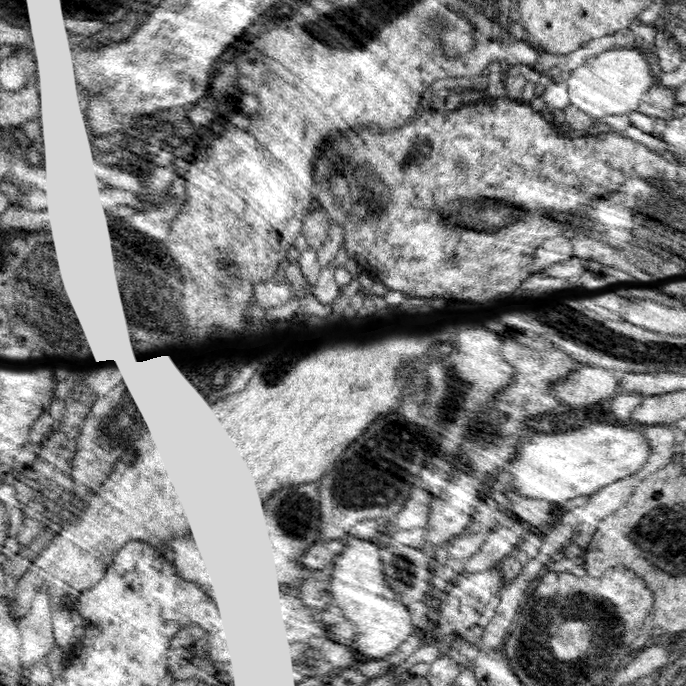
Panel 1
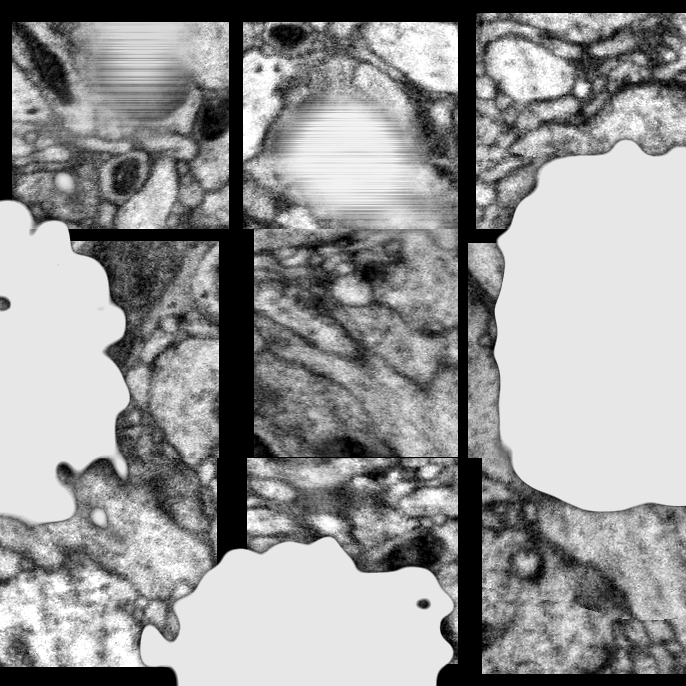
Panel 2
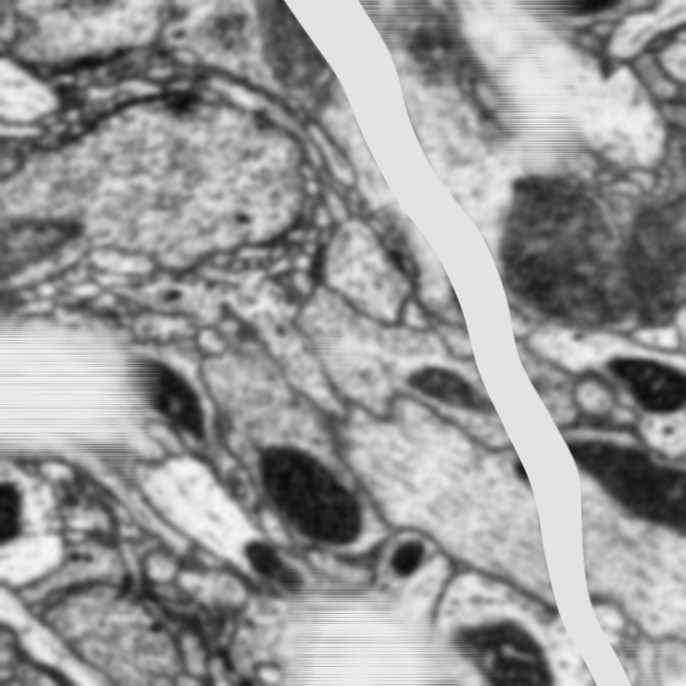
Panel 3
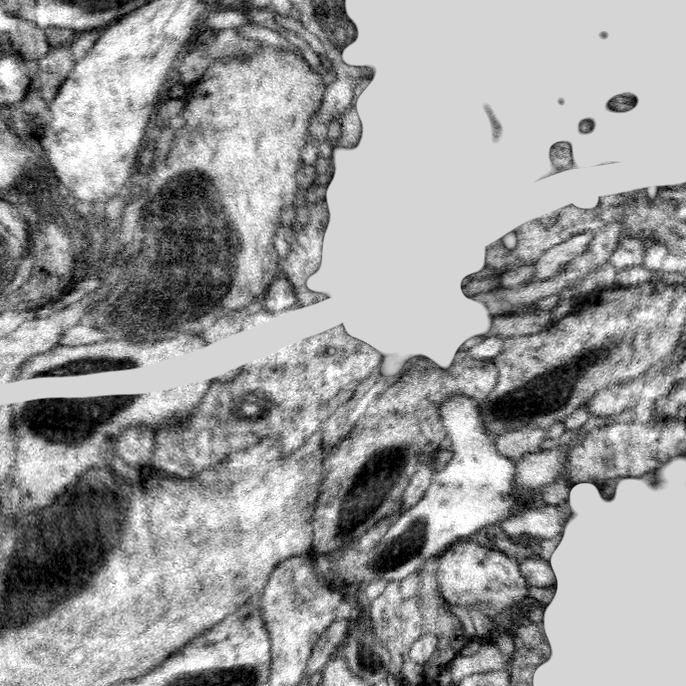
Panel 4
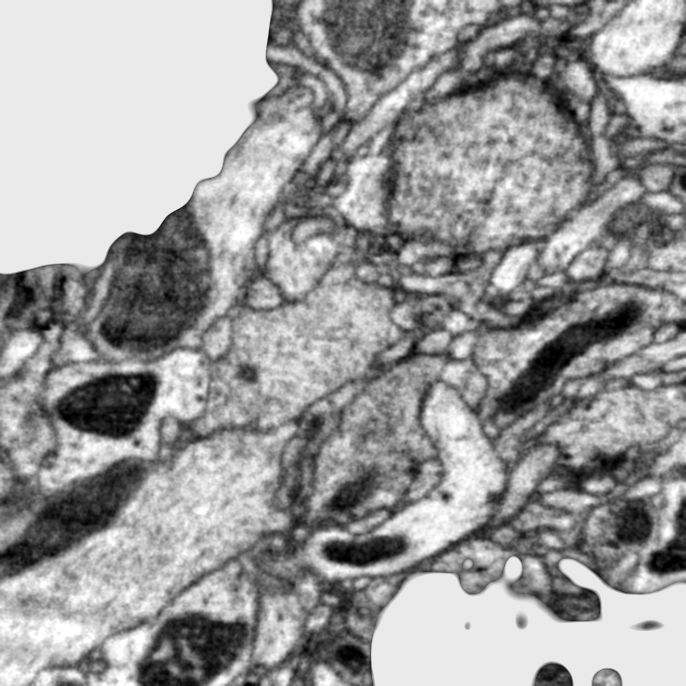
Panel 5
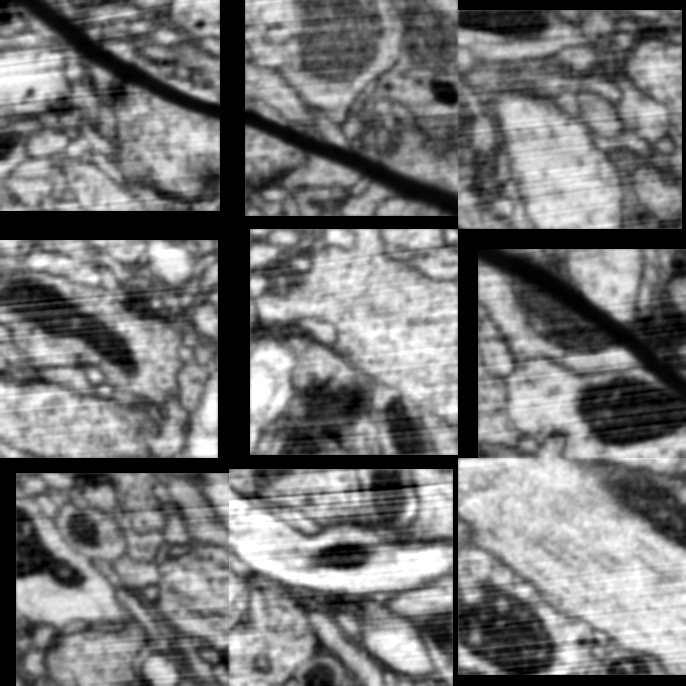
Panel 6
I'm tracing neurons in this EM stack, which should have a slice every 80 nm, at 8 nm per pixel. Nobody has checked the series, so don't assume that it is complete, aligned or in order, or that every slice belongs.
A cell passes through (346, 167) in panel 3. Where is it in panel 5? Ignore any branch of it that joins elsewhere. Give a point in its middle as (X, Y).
(395, 1)

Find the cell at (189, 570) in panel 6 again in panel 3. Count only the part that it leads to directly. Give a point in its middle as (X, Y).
(217, 588)

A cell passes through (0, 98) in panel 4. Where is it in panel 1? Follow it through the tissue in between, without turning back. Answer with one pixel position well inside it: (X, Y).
(15, 71)

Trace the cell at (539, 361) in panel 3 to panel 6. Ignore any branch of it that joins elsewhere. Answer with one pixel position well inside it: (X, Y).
(430, 339)

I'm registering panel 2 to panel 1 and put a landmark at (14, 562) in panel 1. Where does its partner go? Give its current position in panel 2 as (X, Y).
(198, 529)

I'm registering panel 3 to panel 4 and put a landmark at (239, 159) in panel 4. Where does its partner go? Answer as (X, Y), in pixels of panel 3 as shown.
(483, 178)

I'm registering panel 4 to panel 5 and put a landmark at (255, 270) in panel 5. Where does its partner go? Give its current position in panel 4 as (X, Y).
(281, 263)

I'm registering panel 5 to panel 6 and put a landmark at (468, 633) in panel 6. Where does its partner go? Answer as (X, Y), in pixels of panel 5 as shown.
(223, 651)

